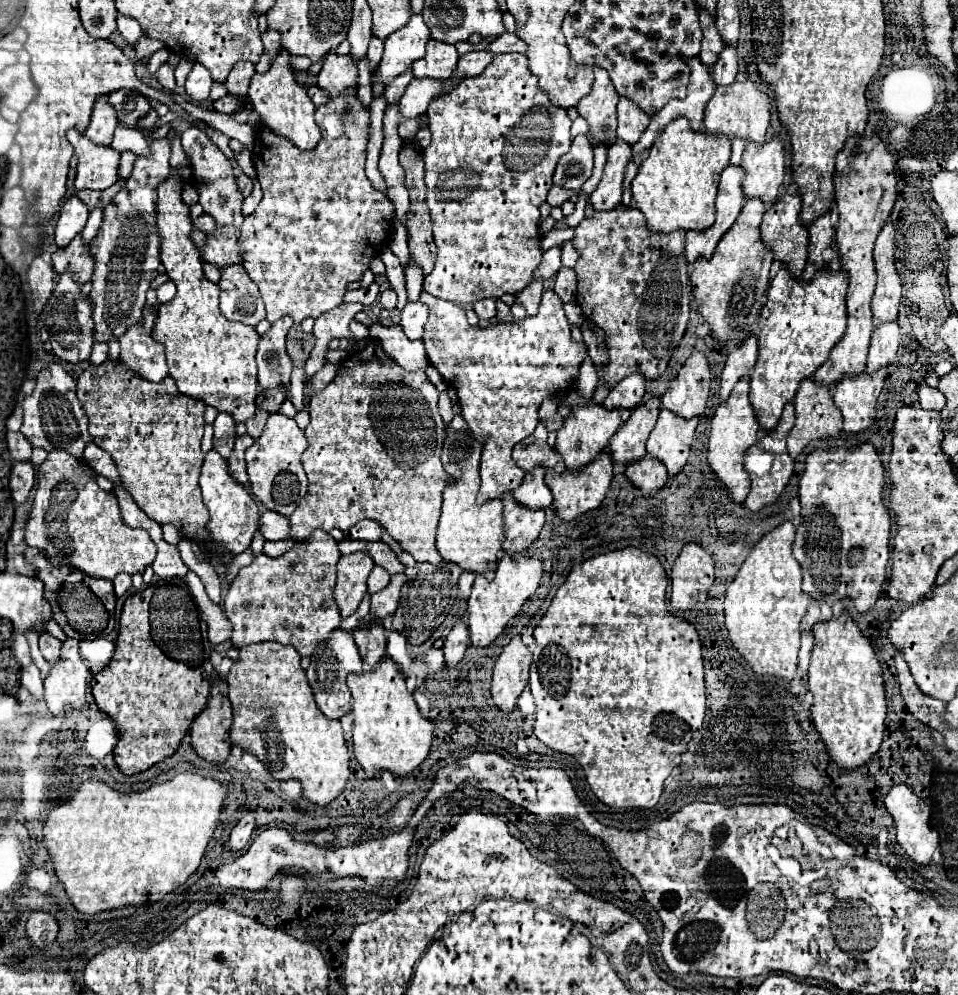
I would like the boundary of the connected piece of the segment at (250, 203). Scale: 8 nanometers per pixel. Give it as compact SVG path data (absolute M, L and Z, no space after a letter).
M254 181L254 189L252 189L252 193L242 201L242 215L244 215L244 217L246 217L246 215L250 215L250 213L254 211L254 207L260 203L260 199L262 199L260 183L258 183L258 181Z

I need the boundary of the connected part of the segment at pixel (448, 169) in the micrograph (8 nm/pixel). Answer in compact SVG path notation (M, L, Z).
M504 53L504 55L496 55L492 59L492 63L484 69L482 75L478 77L468 77L464 79L460 85L456 85L450 93L436 97L430 105L428 105L428 129L432 133L432 143L422 151L424 155L424 165L426 165L426 203L430 209L430 217L432 217L432 225L434 225L434 243L438 247L438 257L436 257L436 265L434 269L424 277L424 285L422 289L426 293L432 293L440 299L446 301L454 301L454 303L474 303L478 299L486 299L486 297L502 297L504 293L518 293L522 291L528 283L532 283L534 279L534 271L542 261L542 247L540 247L540 231L538 231L538 221L540 221L540 205L546 201L546 193L552 187L552 175L556 169L558 159L570 151L570 125L572 121L568 119L566 111L562 107L552 105L552 101L548 99L548 95L544 91L540 91L536 77L528 71L528 59L522 53Z

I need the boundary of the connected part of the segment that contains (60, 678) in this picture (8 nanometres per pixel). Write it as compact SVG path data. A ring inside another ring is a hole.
M66 639L60 647L60 659L50 663L48 677L44 679L44 699L50 713L58 715L64 705L80 709L86 701L88 669L78 655L78 639Z

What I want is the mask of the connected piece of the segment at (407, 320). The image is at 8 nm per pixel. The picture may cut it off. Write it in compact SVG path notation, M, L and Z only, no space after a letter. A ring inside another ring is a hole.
M408 301L402 309L402 329L408 339L422 339L424 335L424 323L428 321L428 305L418 301Z

